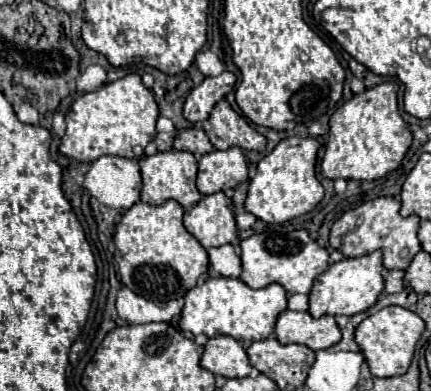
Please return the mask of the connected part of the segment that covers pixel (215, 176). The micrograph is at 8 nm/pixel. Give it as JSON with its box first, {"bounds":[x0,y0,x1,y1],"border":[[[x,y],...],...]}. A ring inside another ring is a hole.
{"bounds":[197,148,247,194],"border":[[[241,148],[213,150],[199,160],[197,188],[201,194],[215,194],[219,190],[235,188],[247,180],[247,160]]]}

